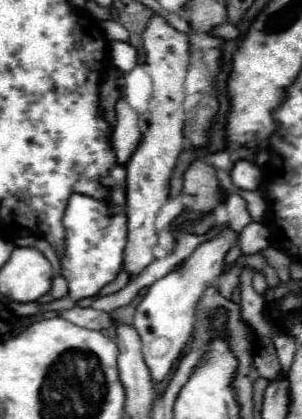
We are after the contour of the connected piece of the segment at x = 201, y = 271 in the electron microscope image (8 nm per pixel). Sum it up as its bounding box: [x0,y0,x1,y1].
[133,225,239,381]

